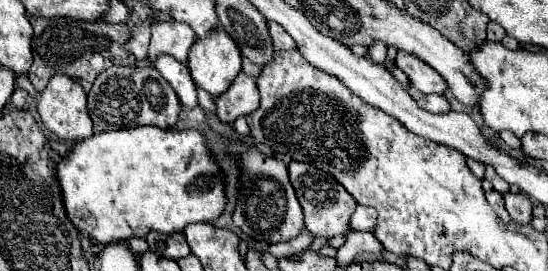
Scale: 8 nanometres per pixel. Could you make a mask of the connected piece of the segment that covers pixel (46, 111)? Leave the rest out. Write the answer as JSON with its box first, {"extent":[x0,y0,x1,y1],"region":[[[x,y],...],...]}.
{"extent":[36,74,94,142],"region":[[[56,74],[48,82],[48,86],[44,88],[44,92],[38,98],[36,110],[42,118],[42,124],[64,142],[80,142],[80,140],[90,138],[94,134],[92,120],[86,110],[86,92],[82,90],[82,86],[78,86],[78,82],[74,82],[66,74]]]}

